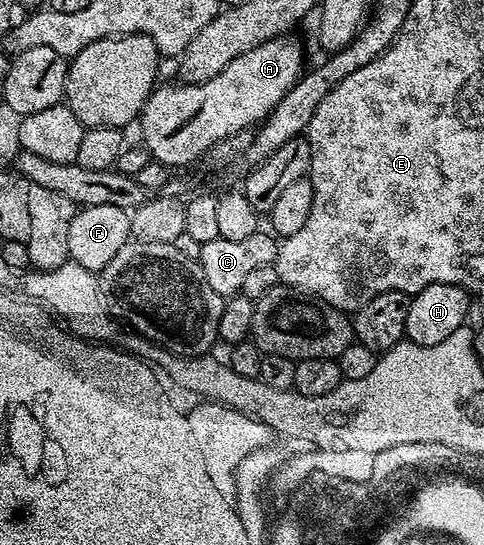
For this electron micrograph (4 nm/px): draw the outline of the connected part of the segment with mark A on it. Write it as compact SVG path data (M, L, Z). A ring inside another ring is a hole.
M281 35L254 47L254 51L246 51L234 59L234 63L226 63L214 79L206 79L197 85L187 83L175 83L176 85L164 85L152 90L148 102L144 104L144 112L138 118L140 133L144 136L143 148L150 154L151 160L161 161L169 167L176 165L188 165L191 161L199 162L214 143L226 139L230 135L238 135L244 129L252 129L263 123L282 103L286 91L300 82L305 72L304 49L292 38L292 35Z

